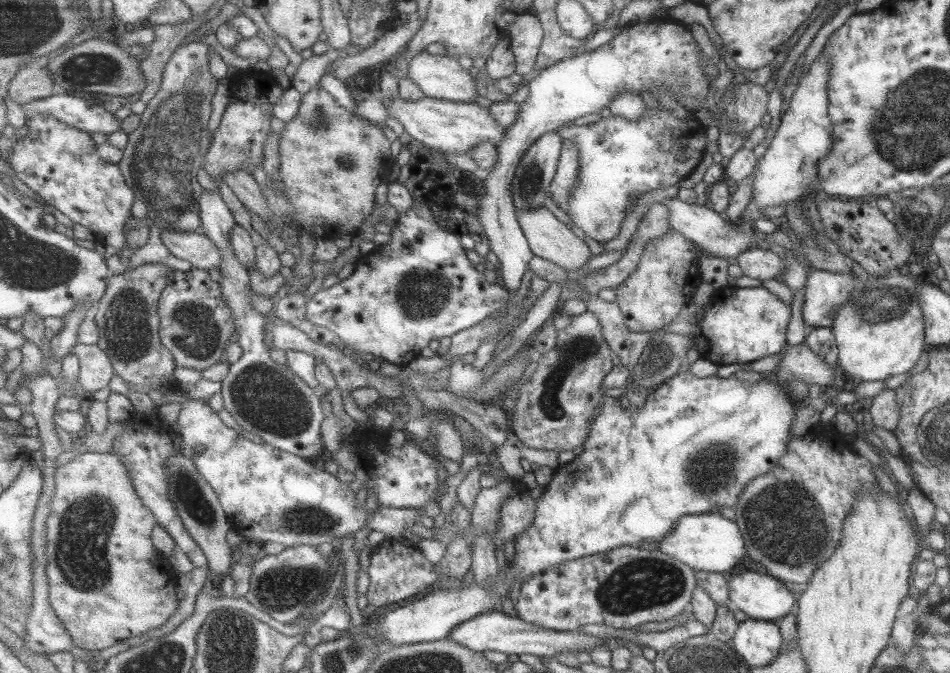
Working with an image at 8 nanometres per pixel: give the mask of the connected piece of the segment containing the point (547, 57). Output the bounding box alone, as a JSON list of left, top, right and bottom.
[536,9,588,69]

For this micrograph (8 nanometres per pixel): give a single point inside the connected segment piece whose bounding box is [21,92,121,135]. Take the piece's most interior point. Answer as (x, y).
(73, 109)

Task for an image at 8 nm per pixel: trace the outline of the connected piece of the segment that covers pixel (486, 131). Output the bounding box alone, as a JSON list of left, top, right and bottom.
[387,95,506,155]

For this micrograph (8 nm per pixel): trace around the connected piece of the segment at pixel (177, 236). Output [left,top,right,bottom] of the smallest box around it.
[161,230,222,270]

